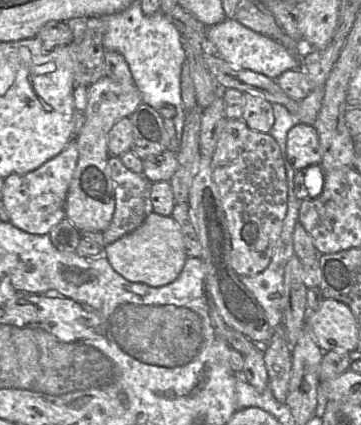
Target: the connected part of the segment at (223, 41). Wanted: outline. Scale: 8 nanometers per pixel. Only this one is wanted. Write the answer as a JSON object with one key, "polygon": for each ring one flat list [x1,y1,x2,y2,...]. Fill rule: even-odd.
{"polygon":[[236,18,207,27,206,42,233,69,251,70,276,79,287,70,301,68,301,57,291,53,279,41,247,28]]}

